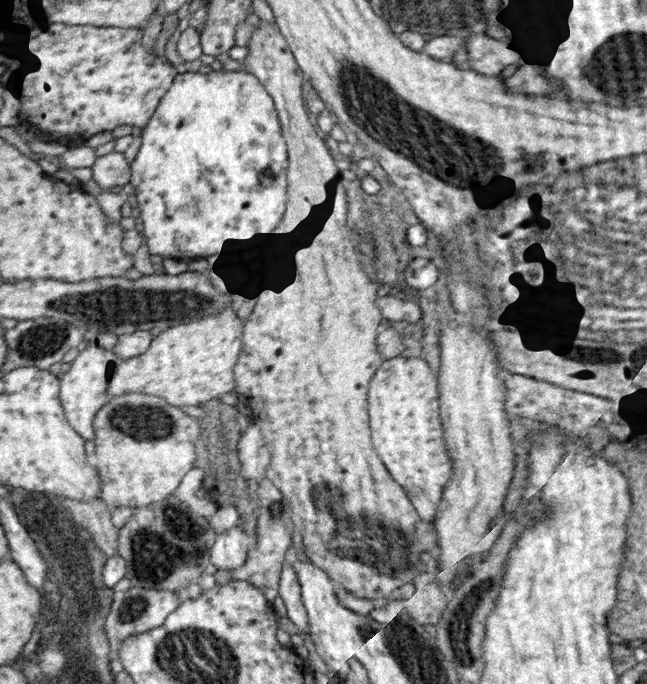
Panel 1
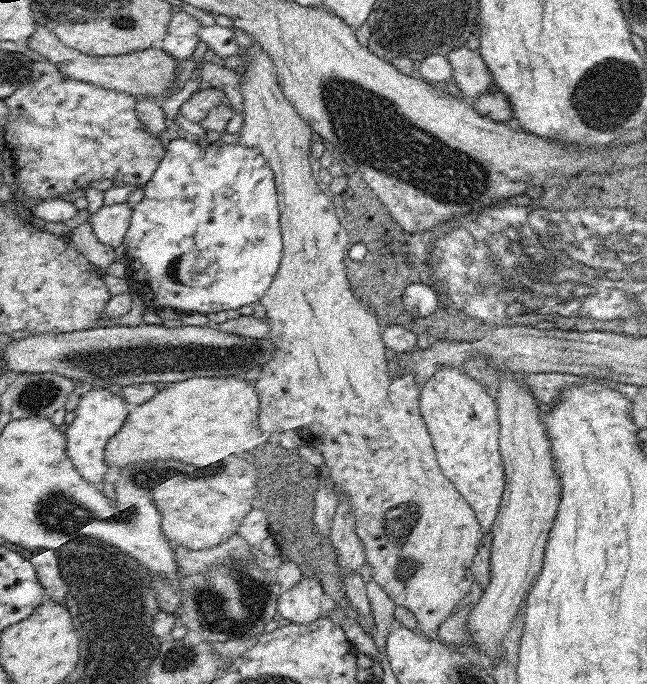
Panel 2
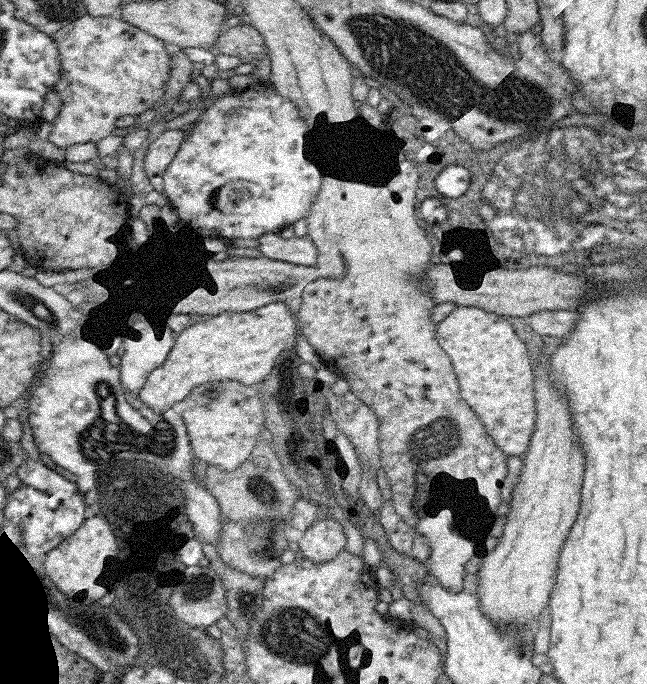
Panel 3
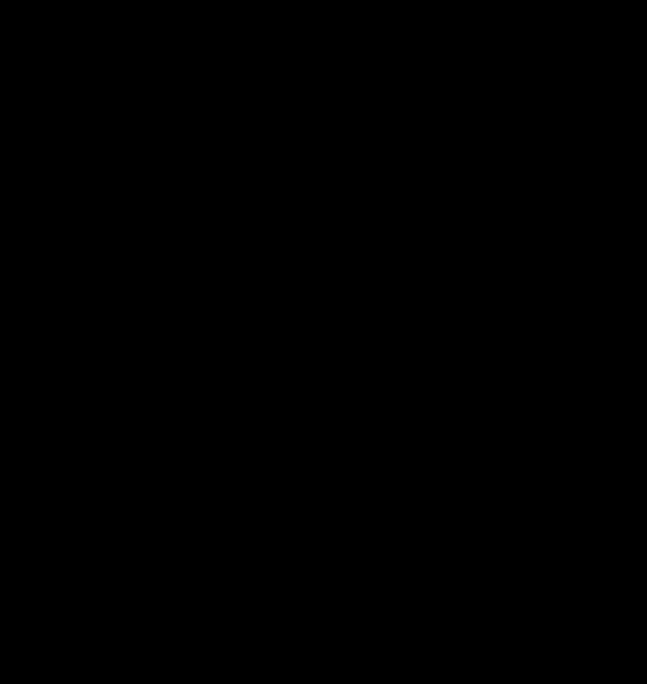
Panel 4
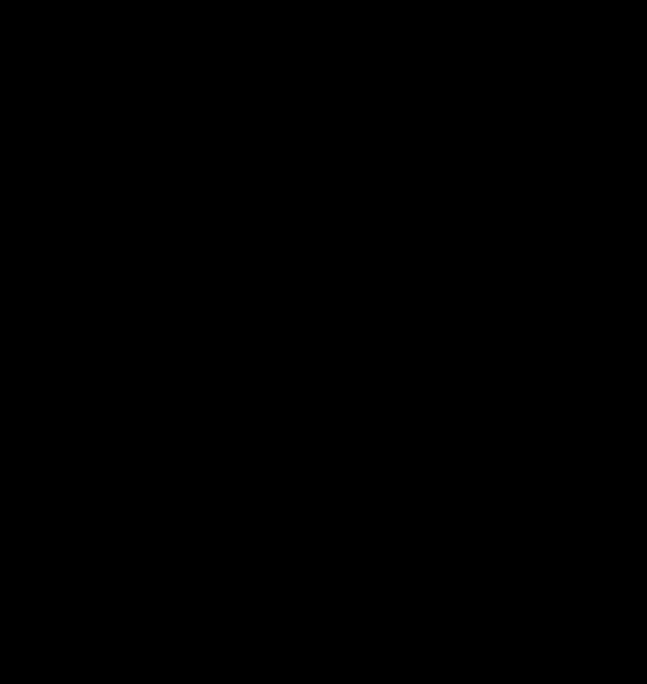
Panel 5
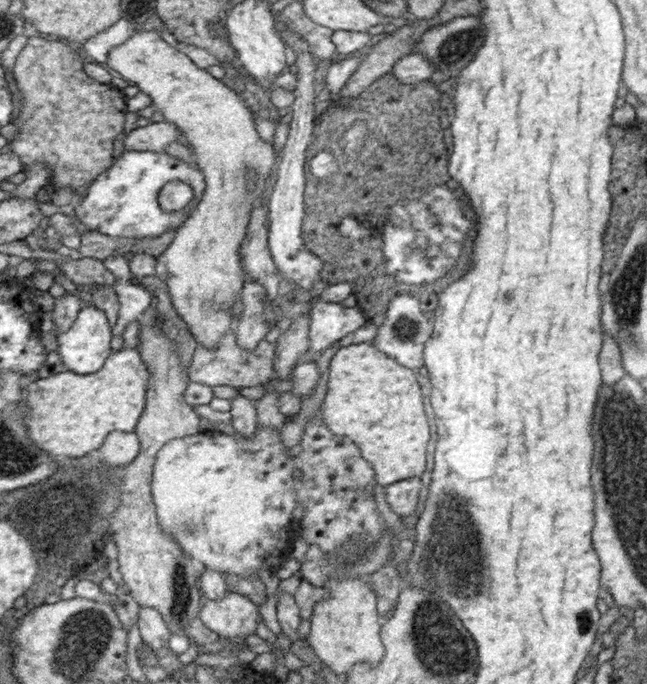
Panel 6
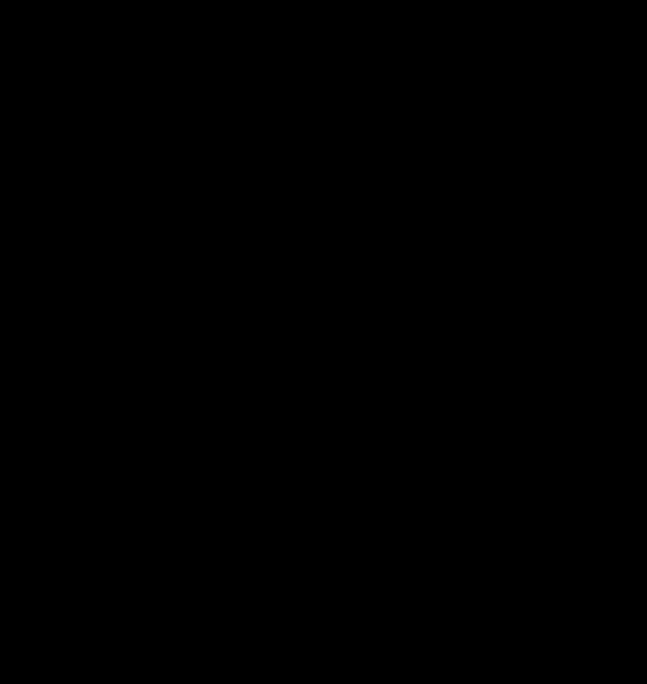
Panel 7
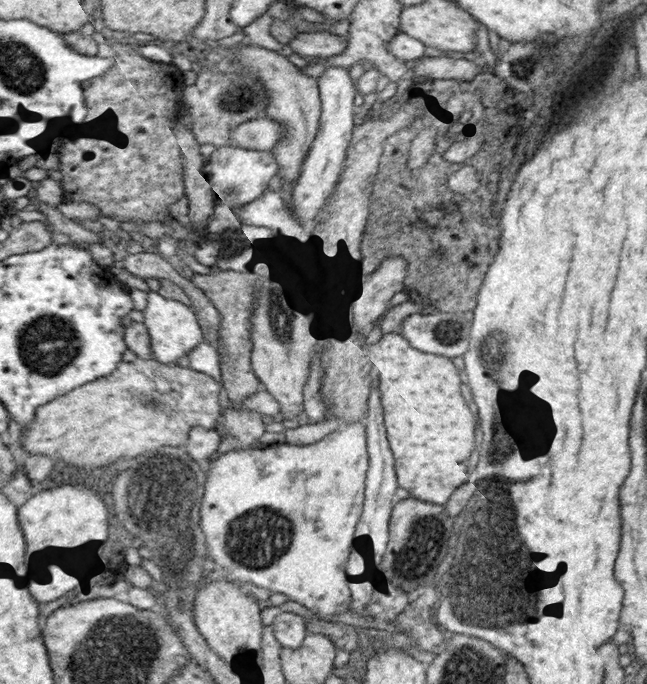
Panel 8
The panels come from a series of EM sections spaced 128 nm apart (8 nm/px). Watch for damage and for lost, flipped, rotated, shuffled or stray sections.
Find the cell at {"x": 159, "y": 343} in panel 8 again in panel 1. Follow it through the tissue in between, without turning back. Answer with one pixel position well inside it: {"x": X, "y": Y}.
{"x": 85, "y": 384}

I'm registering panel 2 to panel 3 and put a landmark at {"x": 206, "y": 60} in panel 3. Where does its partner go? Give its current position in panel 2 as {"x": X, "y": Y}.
{"x": 181, "y": 123}

